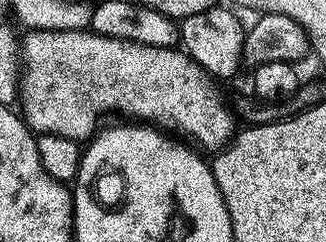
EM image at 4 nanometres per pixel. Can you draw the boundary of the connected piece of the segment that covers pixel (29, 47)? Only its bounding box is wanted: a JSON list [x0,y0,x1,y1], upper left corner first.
[21,29,236,153]

